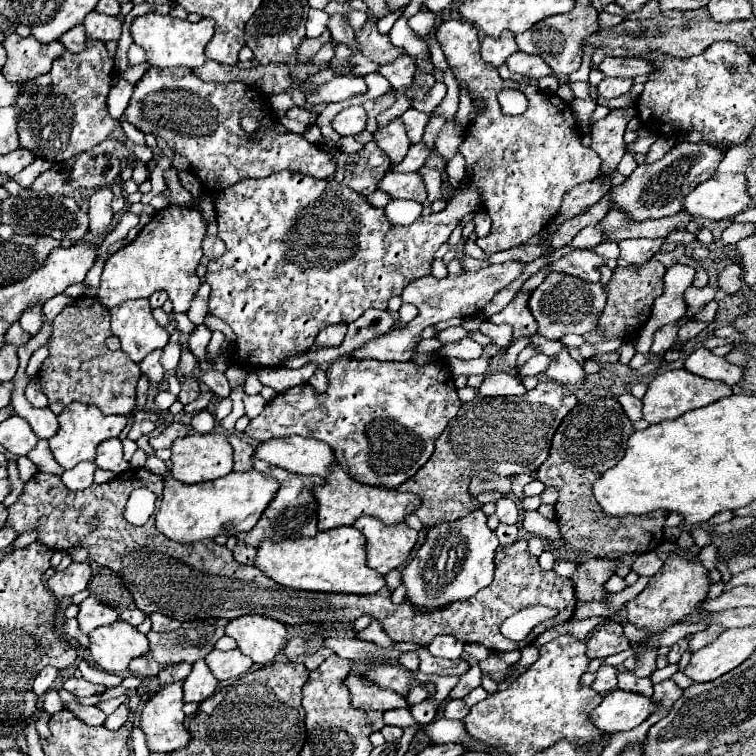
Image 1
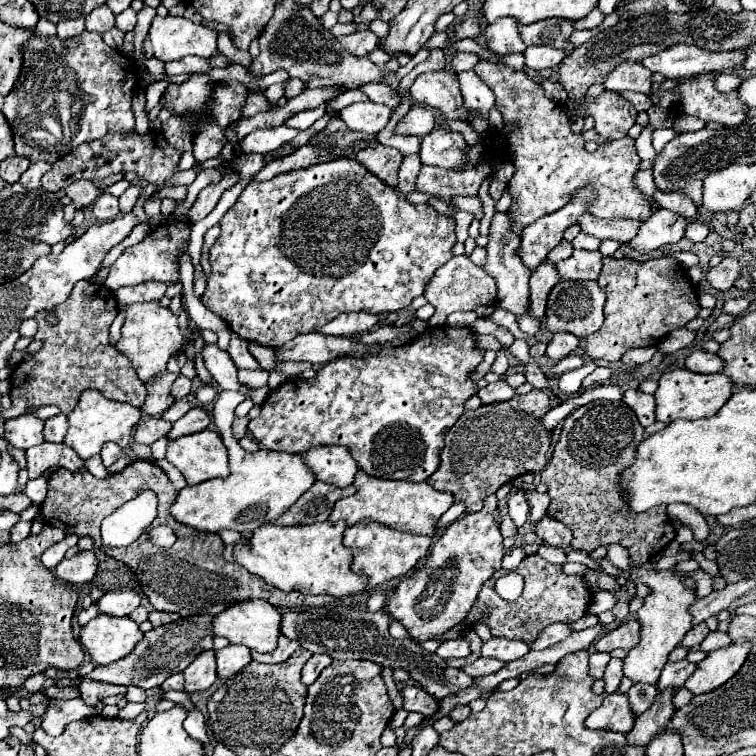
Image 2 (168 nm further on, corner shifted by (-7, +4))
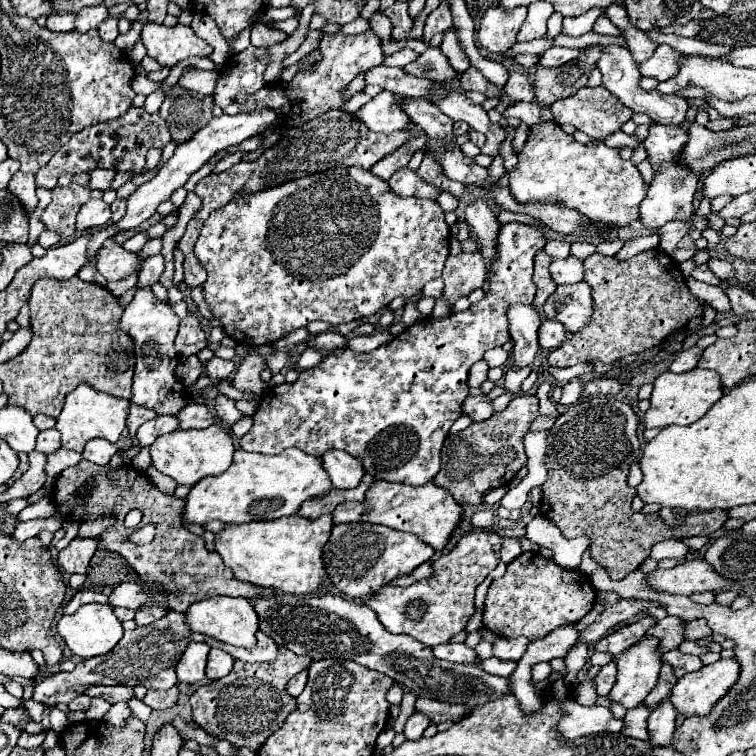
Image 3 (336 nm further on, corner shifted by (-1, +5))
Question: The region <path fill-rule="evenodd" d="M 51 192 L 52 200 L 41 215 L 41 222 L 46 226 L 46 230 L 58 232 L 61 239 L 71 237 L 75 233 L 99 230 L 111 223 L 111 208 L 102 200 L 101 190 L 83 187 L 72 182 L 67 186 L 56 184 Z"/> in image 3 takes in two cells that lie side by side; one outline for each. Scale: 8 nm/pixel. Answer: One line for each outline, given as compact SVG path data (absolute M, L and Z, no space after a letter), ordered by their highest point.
M73 183L67 186L56 184L51 189L52 200L41 215L41 222L46 230L59 233L61 239L75 235L76 216L78 210L91 199L101 199L103 193L99 189L91 189Z
M102 198L91 199L78 210L76 216L77 233L91 232L111 223L111 208Z

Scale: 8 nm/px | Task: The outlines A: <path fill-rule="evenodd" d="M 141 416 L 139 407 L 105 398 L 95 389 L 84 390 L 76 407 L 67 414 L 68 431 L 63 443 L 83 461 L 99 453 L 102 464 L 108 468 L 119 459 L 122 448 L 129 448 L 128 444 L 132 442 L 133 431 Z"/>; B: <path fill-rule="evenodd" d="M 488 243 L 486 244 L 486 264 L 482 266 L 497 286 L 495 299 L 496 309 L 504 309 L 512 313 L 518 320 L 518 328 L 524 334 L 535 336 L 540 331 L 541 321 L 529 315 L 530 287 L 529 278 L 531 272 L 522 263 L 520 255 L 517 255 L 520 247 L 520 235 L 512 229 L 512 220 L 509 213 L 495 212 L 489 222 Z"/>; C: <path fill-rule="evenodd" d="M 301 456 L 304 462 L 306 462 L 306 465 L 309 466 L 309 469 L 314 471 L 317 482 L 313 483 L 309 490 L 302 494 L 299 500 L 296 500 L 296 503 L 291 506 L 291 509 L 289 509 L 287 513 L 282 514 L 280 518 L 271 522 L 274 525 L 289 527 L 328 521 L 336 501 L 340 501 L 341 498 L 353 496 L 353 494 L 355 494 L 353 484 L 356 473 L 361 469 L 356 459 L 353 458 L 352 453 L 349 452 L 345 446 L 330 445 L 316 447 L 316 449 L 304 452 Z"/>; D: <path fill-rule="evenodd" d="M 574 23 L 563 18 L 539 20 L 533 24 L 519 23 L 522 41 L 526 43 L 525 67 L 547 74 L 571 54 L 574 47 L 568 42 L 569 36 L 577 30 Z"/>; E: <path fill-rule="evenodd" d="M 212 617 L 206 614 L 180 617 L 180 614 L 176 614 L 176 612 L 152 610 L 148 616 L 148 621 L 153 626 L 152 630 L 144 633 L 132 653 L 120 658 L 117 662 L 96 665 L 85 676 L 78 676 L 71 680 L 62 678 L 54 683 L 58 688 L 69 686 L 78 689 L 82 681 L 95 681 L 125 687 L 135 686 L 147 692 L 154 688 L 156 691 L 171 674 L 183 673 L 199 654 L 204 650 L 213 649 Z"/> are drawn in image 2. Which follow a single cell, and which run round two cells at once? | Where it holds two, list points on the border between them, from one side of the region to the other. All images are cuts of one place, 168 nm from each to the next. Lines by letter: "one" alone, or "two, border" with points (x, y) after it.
A: two, border (120, 449), (113, 441), (107, 441), (100, 448), (100, 452)
B: one
C: two, border (317, 481), (326, 481), (337, 487), (352, 486)
D: two, border (527, 46), (530, 44), (553, 45), (560, 47), (567, 53)
E: two, border (180, 617), (166, 623), (153, 627)

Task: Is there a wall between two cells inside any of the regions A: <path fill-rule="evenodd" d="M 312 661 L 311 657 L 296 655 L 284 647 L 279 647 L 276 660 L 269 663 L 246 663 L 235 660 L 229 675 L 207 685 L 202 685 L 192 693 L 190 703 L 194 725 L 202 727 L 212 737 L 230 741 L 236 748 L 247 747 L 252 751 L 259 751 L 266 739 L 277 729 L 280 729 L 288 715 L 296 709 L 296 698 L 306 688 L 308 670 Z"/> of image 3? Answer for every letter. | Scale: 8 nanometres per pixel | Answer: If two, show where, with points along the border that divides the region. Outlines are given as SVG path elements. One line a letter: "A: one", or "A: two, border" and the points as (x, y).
A: two, border (308, 668), (304, 667), (285, 686), (285, 690), (295, 698)

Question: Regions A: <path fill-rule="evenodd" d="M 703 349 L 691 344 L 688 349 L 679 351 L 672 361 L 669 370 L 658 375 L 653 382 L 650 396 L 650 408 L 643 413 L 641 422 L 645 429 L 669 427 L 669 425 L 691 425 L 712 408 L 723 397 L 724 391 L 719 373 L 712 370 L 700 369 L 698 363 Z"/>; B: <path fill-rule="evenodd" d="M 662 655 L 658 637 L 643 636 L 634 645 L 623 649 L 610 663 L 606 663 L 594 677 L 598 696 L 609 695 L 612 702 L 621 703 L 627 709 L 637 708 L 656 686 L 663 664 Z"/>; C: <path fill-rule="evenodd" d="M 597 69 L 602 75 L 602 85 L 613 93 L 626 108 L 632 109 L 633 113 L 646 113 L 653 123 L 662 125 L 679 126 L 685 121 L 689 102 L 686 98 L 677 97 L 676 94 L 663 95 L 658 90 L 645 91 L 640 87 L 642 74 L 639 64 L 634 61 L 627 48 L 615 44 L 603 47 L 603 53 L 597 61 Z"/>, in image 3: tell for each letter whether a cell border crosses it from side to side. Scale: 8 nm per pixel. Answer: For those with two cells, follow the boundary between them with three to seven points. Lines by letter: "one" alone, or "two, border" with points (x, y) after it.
A: two, border (697, 367), (695, 366), (683, 372), (669, 370)
B: two, border (614, 659), (616, 676), (609, 694)
C: one

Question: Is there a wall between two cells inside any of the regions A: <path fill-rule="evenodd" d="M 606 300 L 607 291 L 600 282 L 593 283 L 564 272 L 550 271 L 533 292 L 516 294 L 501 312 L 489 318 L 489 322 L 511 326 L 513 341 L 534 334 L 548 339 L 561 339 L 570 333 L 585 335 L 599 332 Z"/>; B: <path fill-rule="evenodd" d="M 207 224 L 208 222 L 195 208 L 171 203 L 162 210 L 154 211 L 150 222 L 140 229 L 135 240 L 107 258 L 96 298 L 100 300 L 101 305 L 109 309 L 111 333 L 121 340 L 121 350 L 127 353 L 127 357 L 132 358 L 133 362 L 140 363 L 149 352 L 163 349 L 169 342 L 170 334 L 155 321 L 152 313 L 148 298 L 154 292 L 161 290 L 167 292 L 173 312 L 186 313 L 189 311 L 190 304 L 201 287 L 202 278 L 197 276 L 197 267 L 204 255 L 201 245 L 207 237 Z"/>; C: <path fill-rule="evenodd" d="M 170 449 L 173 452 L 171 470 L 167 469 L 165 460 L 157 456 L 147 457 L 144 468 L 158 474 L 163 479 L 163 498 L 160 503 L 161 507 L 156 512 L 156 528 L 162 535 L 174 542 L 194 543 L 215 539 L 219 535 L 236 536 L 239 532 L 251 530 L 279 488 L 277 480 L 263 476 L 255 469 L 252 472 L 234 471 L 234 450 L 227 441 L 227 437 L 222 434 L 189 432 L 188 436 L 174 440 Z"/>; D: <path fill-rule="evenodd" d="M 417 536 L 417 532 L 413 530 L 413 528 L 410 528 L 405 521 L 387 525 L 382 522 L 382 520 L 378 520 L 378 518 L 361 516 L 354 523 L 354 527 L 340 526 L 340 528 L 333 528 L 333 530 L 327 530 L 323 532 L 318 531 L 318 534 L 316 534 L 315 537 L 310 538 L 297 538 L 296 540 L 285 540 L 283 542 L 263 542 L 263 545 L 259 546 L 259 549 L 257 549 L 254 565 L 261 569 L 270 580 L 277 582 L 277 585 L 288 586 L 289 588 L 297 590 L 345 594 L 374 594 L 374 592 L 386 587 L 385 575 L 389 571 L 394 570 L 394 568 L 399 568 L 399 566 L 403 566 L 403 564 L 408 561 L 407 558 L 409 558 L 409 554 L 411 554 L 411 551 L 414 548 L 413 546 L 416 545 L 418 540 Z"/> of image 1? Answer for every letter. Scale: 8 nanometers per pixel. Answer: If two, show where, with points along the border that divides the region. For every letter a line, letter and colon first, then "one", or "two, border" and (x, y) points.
A: two, border (530, 293), (527, 298), (527, 305), (537, 325), (536, 333)
B: two, border (147, 299), (144, 297), (130, 299), (109, 309)
C: two, border (170, 470), (177, 479), (187, 484), (214, 479), (234, 471)
D: two, border (353, 527), (366, 539), (366, 562), (373, 569), (384, 575)

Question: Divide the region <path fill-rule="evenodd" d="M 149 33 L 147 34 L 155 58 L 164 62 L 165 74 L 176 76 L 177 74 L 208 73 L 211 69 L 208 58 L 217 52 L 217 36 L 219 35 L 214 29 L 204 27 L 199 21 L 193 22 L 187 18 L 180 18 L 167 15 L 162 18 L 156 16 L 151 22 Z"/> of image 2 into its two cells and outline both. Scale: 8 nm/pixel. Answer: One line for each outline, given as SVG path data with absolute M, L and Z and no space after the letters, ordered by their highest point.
M167 15L164 18L156 16L151 24L147 37L152 43L155 58L164 63L180 60L183 56L188 55L208 59L217 52L216 37L219 34L214 29L209 30L207 27L204 27L199 21L193 22L193 20L184 17Z
M183 56L180 60L173 60L164 63L165 74L169 76L176 76L177 74L192 74L208 73L211 65L208 59L197 56Z

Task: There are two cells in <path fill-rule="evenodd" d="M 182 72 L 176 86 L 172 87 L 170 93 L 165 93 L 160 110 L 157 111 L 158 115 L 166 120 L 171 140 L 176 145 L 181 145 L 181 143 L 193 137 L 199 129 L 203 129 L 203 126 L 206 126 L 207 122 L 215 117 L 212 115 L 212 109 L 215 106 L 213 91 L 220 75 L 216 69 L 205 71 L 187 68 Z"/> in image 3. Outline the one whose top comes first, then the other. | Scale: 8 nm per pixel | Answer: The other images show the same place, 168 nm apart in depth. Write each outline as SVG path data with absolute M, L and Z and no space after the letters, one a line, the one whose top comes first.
M187 68L182 71L179 81L176 83L181 88L200 93L201 95L212 95L216 86L219 72L215 70L205 71Z
M177 85L169 92L165 93L157 112L166 120L171 140L181 145L215 117L212 115L214 94L201 95Z

